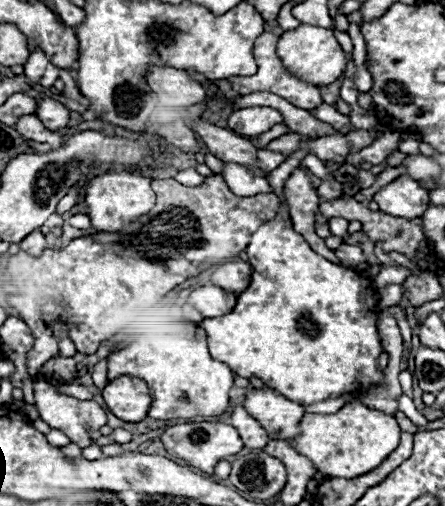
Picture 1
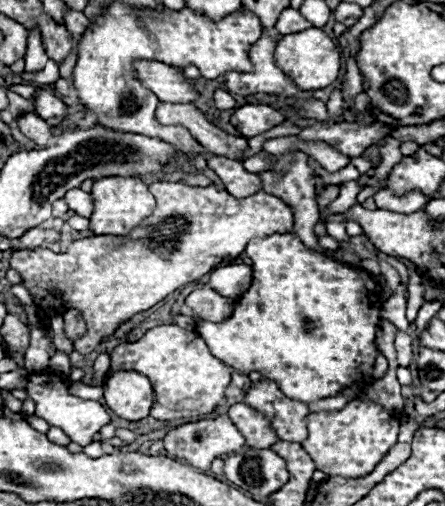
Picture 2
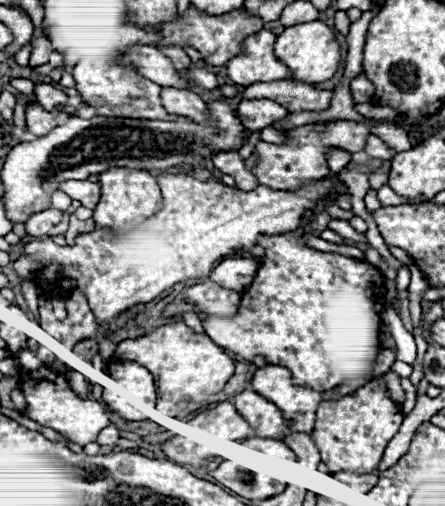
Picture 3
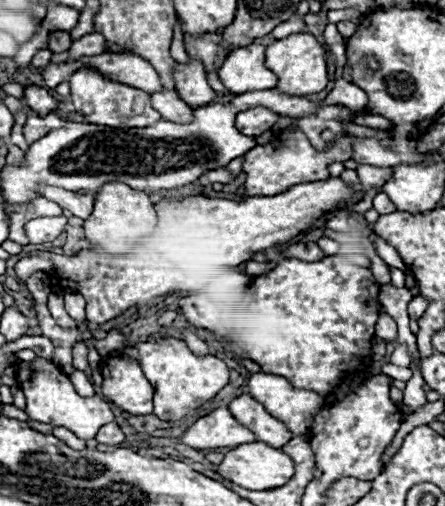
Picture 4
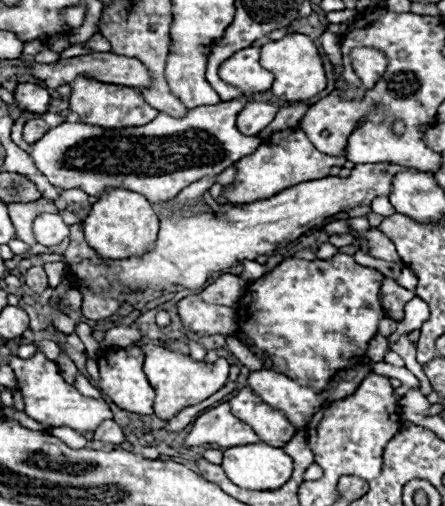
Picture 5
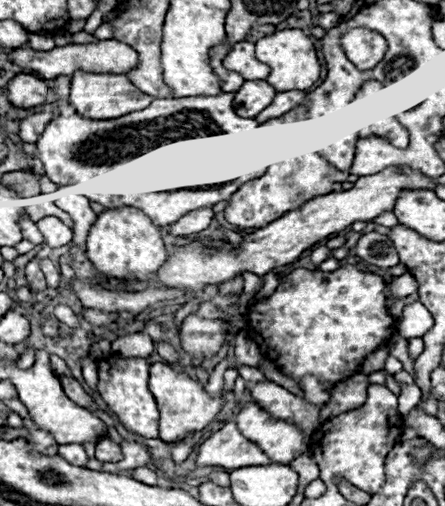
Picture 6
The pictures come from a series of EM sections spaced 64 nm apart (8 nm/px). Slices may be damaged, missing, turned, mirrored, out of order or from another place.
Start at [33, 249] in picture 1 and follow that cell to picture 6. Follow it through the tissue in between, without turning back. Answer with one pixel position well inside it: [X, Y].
[56, 234]

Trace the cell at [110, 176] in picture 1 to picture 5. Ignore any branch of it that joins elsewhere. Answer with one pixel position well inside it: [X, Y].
[123, 225]

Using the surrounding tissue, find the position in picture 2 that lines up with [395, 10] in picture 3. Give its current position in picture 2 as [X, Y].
[388, 23]

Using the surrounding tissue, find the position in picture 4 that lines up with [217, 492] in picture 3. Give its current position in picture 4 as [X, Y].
[220, 487]

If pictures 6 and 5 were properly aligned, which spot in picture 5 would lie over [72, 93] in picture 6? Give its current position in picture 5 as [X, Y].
[75, 102]

